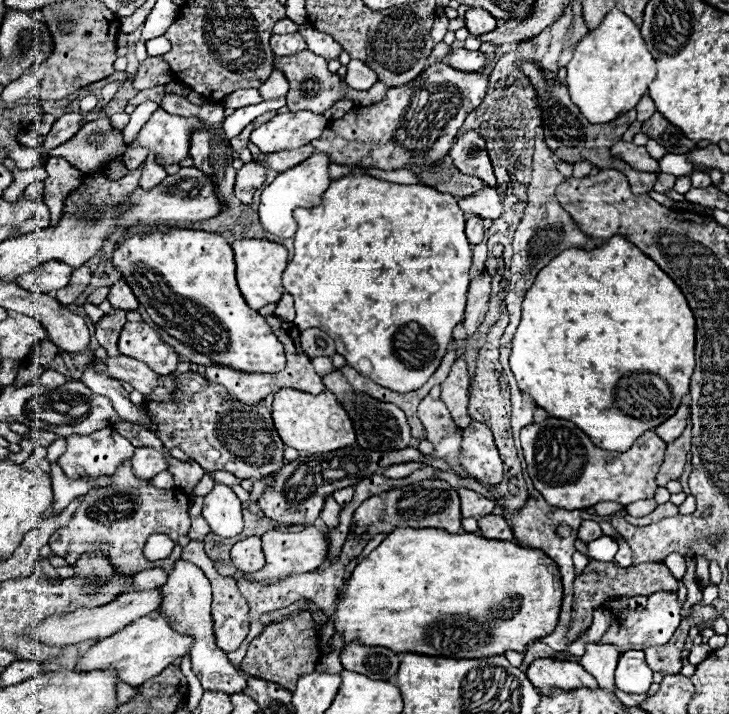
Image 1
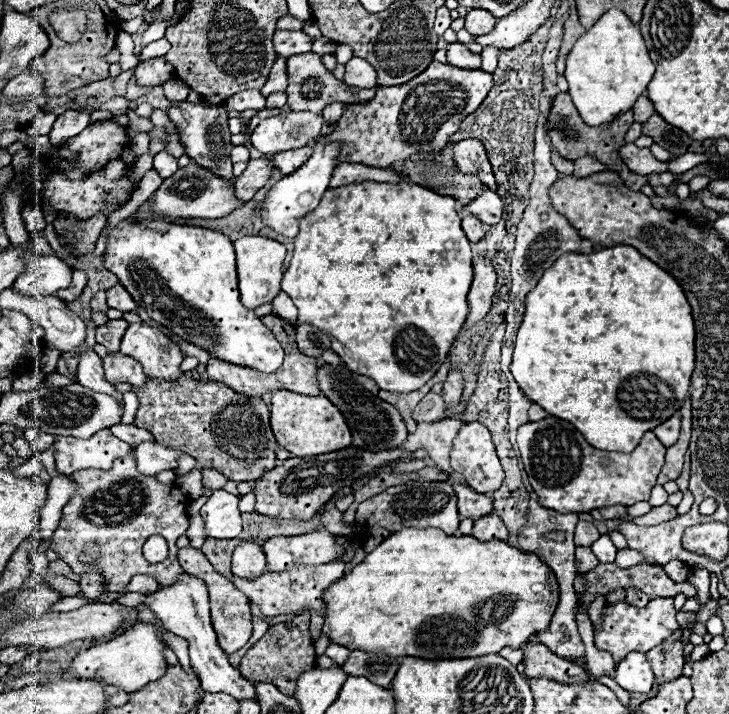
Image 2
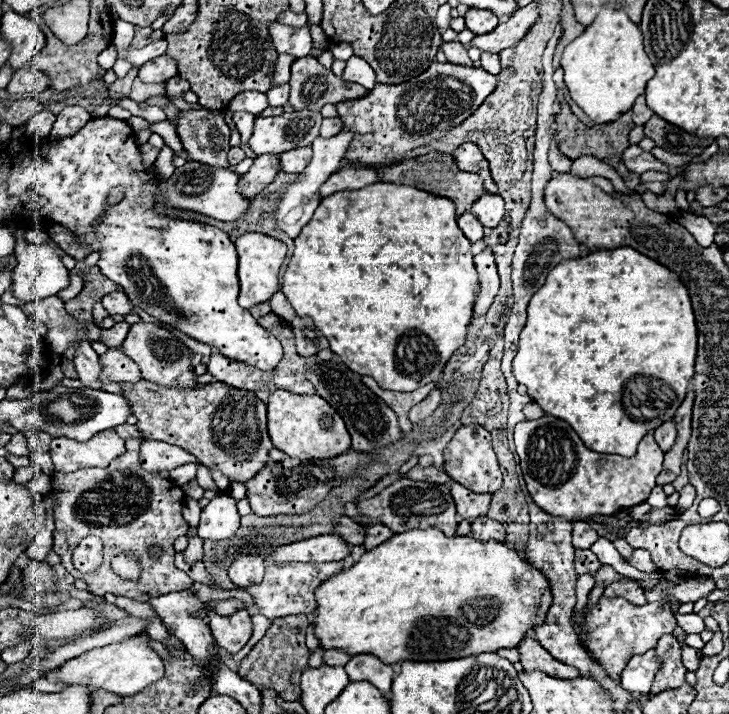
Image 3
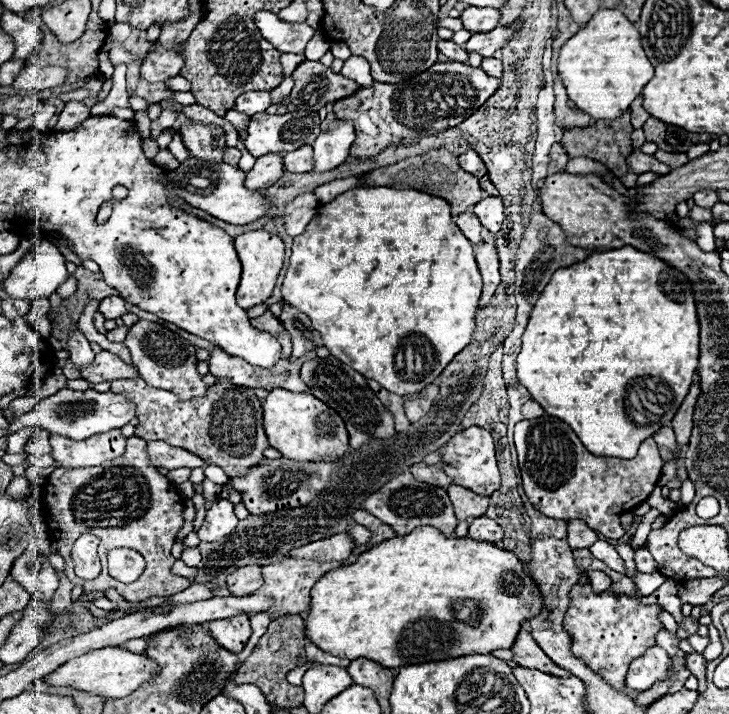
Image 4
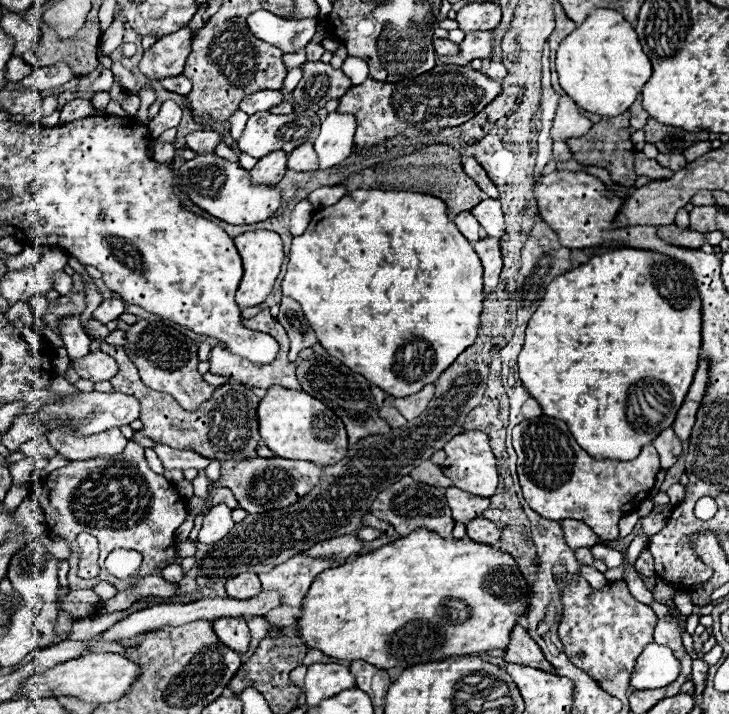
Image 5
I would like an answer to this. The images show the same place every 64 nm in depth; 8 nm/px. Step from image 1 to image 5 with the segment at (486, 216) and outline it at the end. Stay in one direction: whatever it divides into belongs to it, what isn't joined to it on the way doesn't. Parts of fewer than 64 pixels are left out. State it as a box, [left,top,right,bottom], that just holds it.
[470,198,506,238]

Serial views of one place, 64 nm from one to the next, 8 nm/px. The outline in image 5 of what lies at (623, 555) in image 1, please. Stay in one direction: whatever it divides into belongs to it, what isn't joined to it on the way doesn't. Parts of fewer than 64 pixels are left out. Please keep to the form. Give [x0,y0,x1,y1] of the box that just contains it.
[634,550,654,576]

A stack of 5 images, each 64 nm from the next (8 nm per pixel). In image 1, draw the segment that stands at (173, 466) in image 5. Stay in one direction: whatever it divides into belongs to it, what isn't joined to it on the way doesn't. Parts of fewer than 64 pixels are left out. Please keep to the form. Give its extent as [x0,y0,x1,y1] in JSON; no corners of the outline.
[132,446,170,480]

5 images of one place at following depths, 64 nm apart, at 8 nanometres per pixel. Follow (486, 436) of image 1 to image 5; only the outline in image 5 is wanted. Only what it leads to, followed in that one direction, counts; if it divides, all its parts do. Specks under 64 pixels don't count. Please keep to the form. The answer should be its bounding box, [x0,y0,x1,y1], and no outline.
[442,430,498,498]

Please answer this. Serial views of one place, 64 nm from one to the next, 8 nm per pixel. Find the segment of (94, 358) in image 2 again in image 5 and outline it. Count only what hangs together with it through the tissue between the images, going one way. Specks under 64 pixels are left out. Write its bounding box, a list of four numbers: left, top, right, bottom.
[58,316,90,358]

